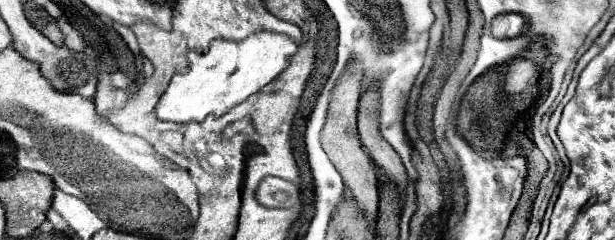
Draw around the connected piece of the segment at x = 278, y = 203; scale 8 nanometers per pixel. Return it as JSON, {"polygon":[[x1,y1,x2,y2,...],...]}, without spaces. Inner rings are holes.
{"polygon":[[266,177,256,191,256,199,264,207,294,207,300,203,300,189,286,179]]}

